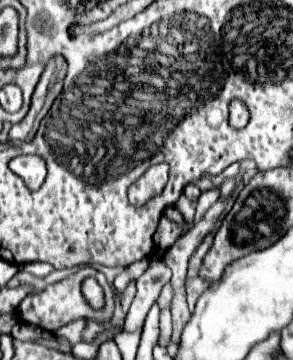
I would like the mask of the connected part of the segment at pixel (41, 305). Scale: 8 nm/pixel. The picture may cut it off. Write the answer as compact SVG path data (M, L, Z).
M93 268L79 270L79 272L75 272L73 276L61 280L61 282L57 282L57 284L53 284L53 286L47 286L41 294L35 294L33 298L25 298L25 300L19 304L19 308L17 308L17 316L19 316L19 320L25 318L25 322L37 324L39 328L49 330L49 332L57 330L59 326L63 326L63 324L67 324L67 322L71 322L71 320L75 320L75 318L99 320L99 322L109 320L111 314L113 314L113 292L111 292L111 288L109 288L105 276L103 276L101 272L95 272L95 278L97 278L97 282L101 284L103 294L105 294L105 306L103 306L101 310L93 310L93 308L87 304L83 292L81 292L81 284L83 284L83 280L89 278L89 276L93 276Z

